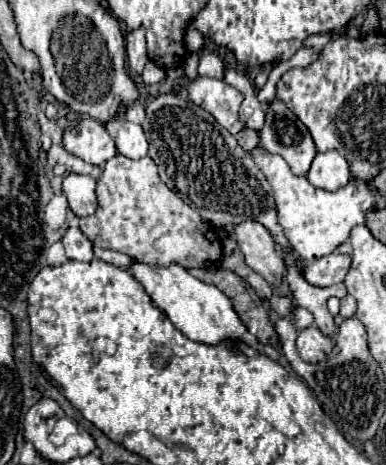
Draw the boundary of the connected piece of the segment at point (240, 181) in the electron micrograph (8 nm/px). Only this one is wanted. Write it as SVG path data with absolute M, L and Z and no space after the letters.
M160 94L150 104L146 104L146 120L142 122L142 128L150 144L148 156L156 162L162 182L178 198L184 198L184 202L188 202L188 206L192 206L204 218L204 222L222 228L236 226L246 220L256 220L272 234L274 242L284 250L288 268L286 278L298 306L310 310L316 318L318 328L326 336L332 336L336 326L326 302L332 296L346 296L344 284L320 288L312 286L304 278L302 262L296 258L296 254L292 254L292 248L288 246L288 240L280 230L272 186L268 184L264 174L260 174L260 168L256 168L252 156L238 148L236 138L226 128L222 128L204 108L194 106L190 100L176 94Z

